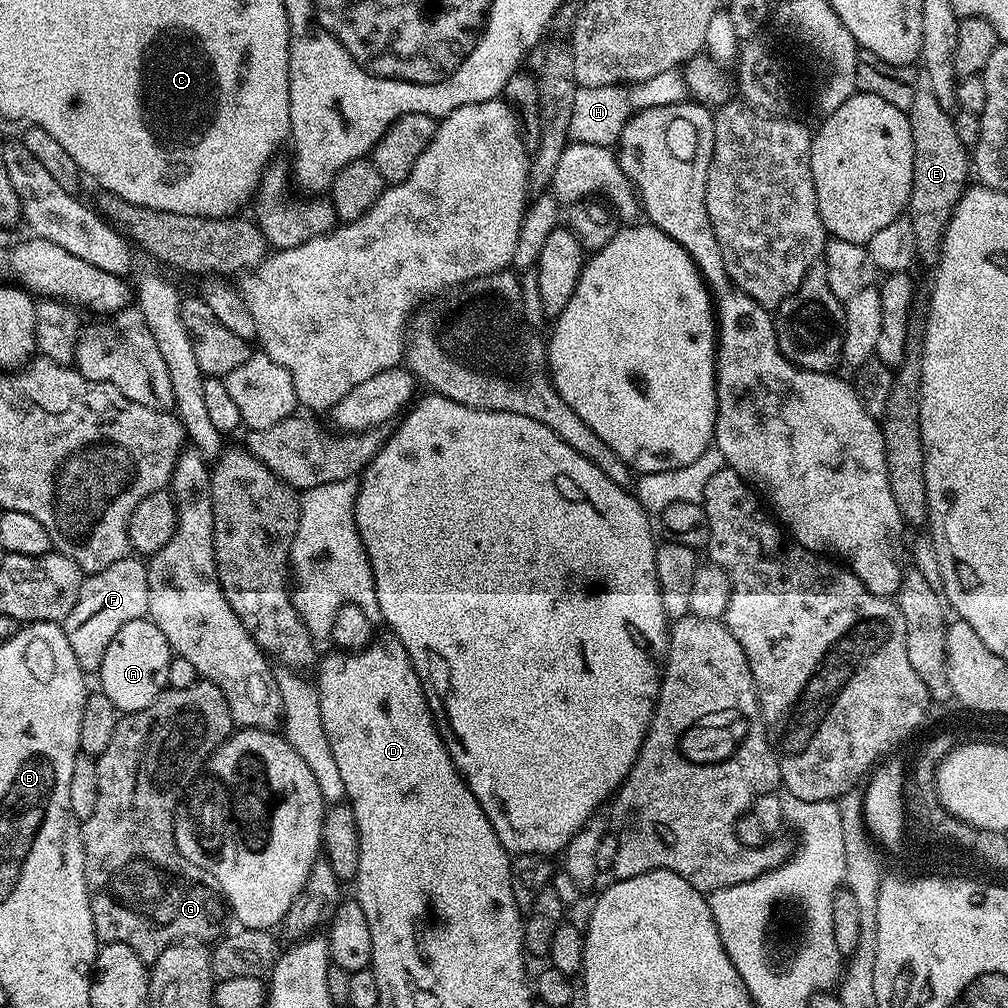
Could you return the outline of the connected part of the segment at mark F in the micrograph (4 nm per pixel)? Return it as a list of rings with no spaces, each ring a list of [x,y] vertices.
[[[125,558],[106,566],[106,570],[85,575],[80,582],[78,602],[62,621],[70,650],[78,658],[78,666],[85,674],[99,673],[106,646],[126,622],[142,620],[148,614],[148,569],[140,558]]]

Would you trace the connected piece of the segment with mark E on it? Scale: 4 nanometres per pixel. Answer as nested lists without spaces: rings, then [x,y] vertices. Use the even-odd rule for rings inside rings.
[[[923,70],[916,72],[914,91],[911,93],[910,103],[907,105],[906,111],[910,122],[910,134],[914,142],[912,193],[908,199],[906,215],[910,218],[910,222],[914,222],[917,257],[932,266],[937,263],[948,220],[952,216],[953,210],[956,209],[957,202],[963,198],[970,184],[968,181],[968,176],[970,180],[970,152],[969,149],[962,146],[962,142],[958,138],[953,113],[944,108],[942,102],[938,102],[938,98],[934,98],[934,89],[930,86],[930,74],[926,74]]]

